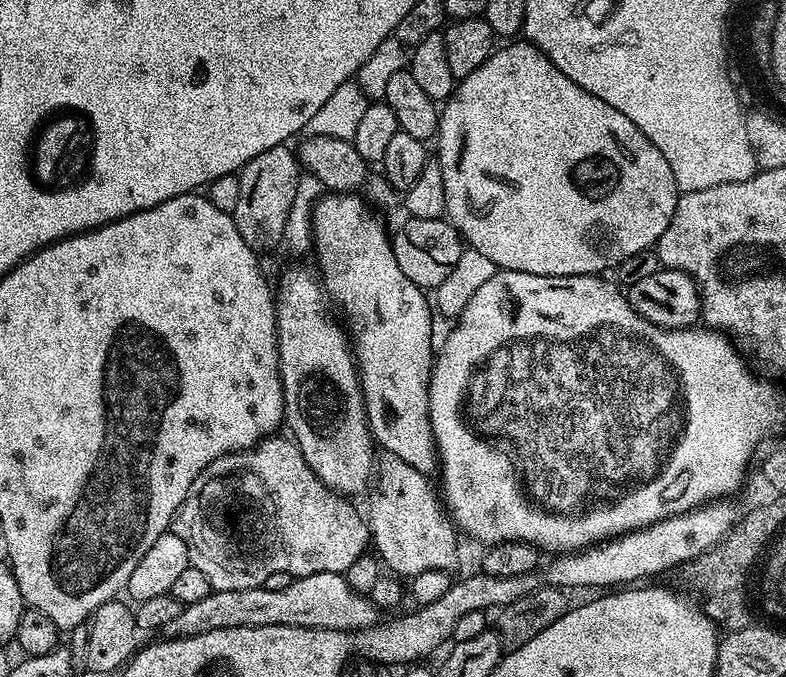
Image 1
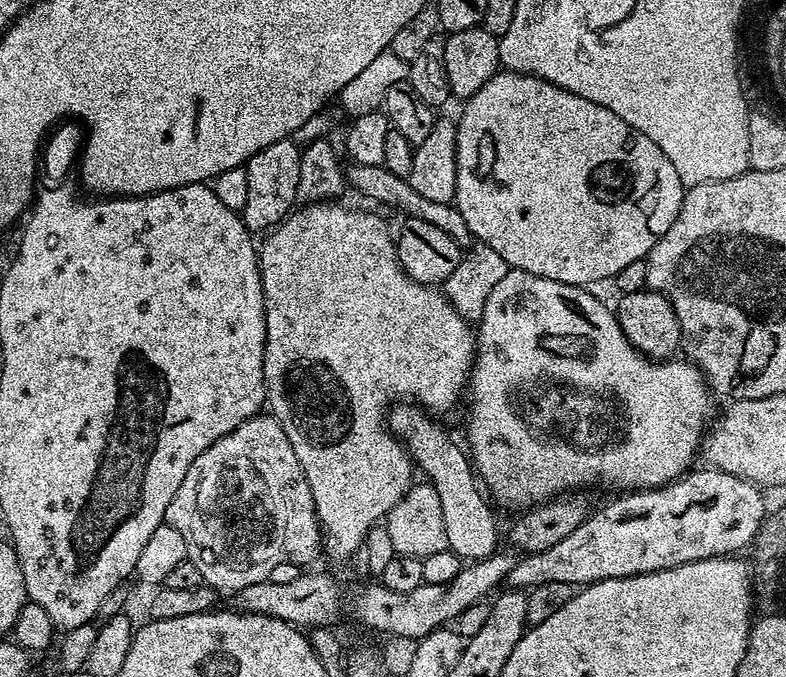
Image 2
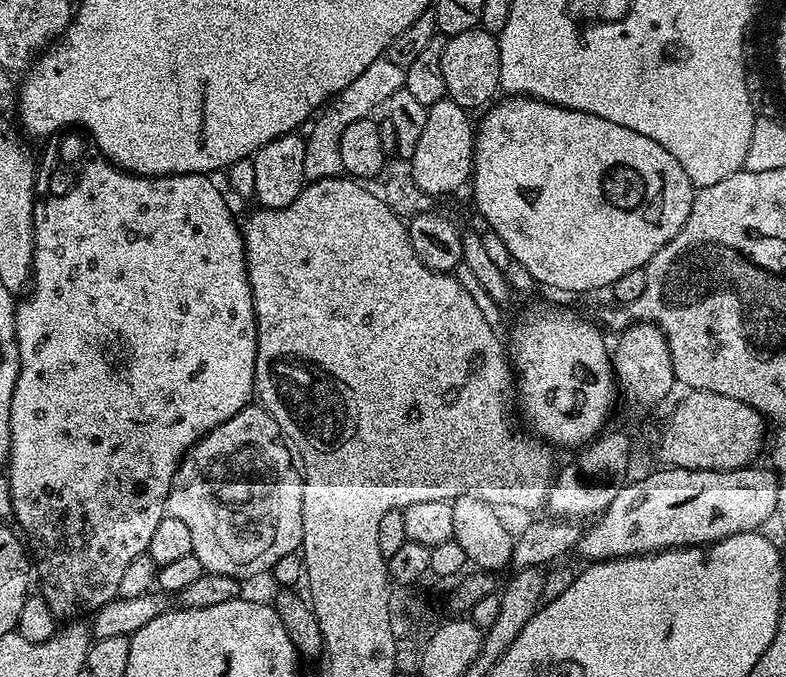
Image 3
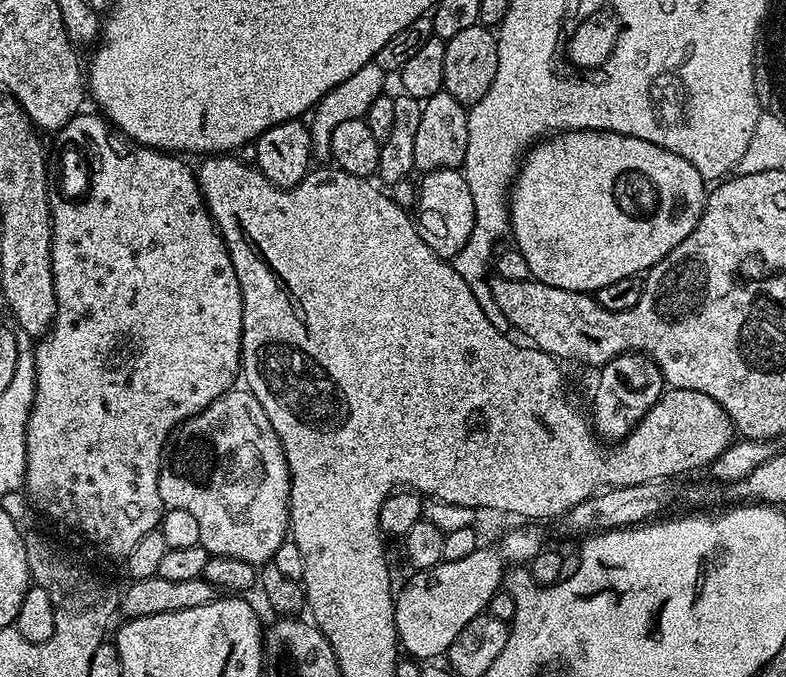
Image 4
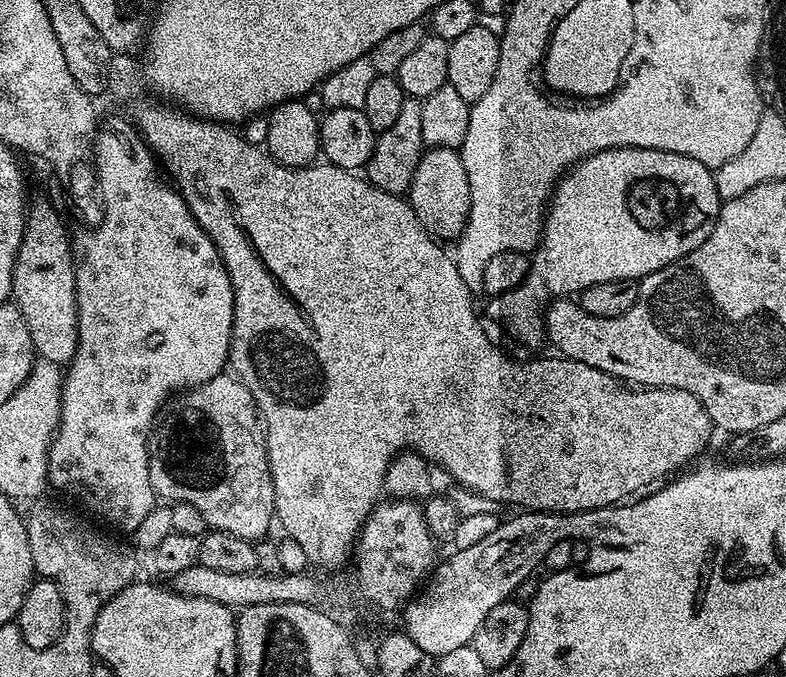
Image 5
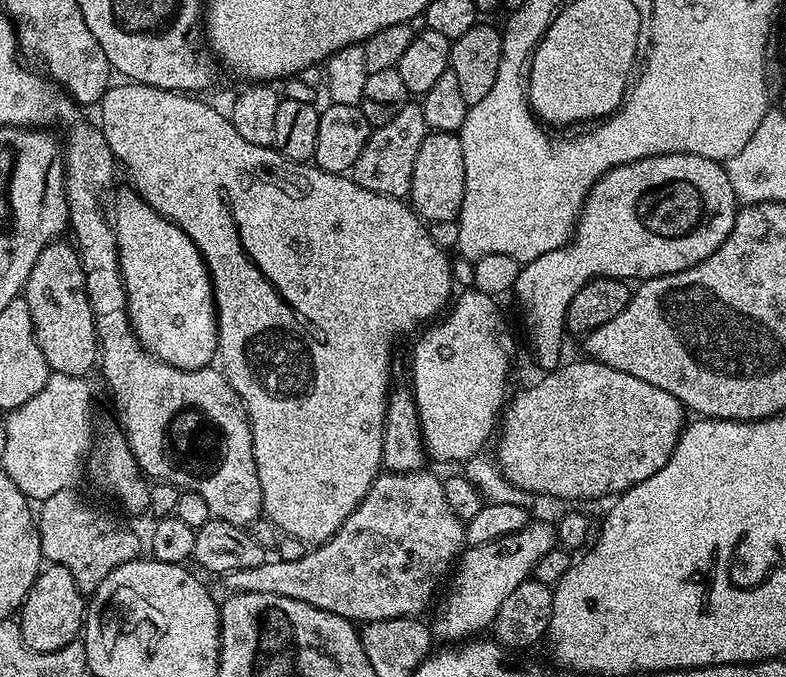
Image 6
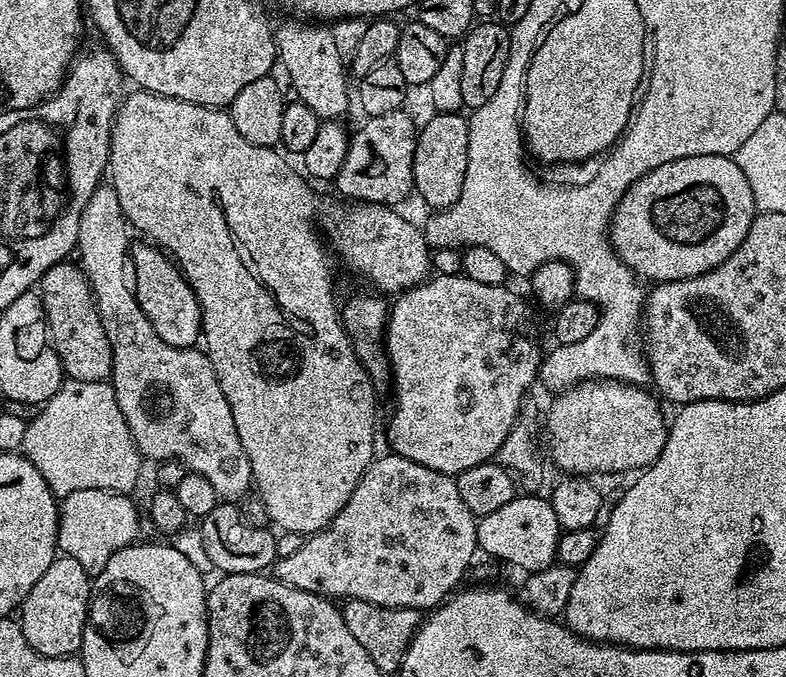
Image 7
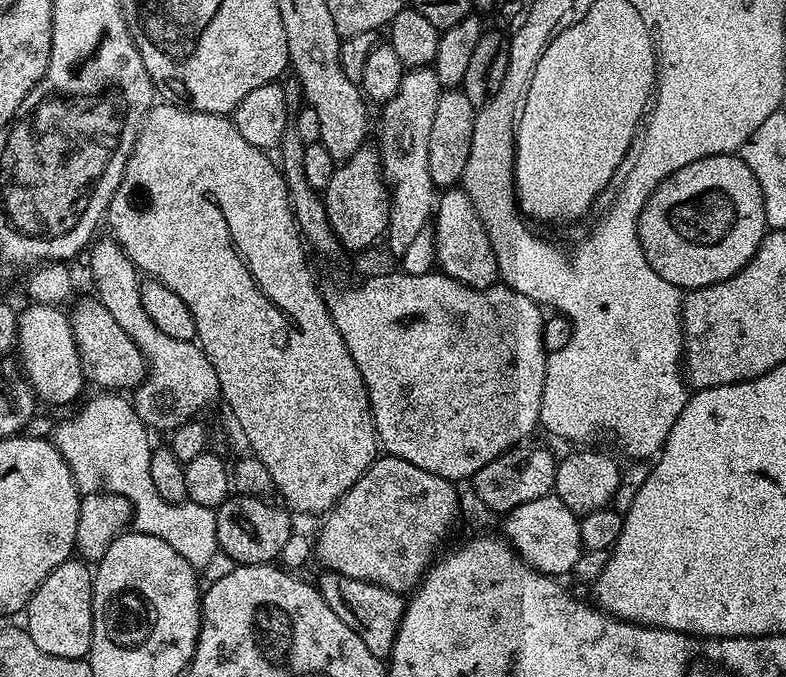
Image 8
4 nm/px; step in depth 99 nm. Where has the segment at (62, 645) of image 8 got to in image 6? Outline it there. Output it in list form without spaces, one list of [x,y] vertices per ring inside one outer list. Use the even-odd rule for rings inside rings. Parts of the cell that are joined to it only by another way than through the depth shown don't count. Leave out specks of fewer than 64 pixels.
[[[59,562],[45,563],[18,613],[24,645],[35,652],[53,652],[75,644],[81,635],[85,615],[86,596],[74,582],[74,574]]]

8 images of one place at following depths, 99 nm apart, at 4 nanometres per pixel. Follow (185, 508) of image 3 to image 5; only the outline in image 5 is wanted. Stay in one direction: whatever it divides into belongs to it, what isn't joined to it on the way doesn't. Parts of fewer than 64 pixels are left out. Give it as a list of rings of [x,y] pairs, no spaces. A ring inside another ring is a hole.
[[[218,375],[199,388],[187,389],[167,405],[148,441],[148,469],[157,497],[194,506],[209,529],[260,542],[274,524],[274,482],[270,478],[264,426],[250,390],[235,375]]]

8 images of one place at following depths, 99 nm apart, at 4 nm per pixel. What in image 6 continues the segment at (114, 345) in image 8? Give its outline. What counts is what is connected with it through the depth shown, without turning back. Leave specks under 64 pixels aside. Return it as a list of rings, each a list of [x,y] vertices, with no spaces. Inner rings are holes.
[[[64,243],[47,244],[42,250],[42,254],[38,254],[38,262],[34,262],[30,276],[26,278],[22,295],[26,306],[30,306],[30,318],[34,322],[34,334],[38,338],[38,350],[42,350],[42,355],[46,357],[49,369],[58,374],[87,377],[88,371],[91,368],[95,369],[98,364],[96,323],[86,294],[84,267],[80,261],[80,253],[71,243],[68,243],[69,245]]]

